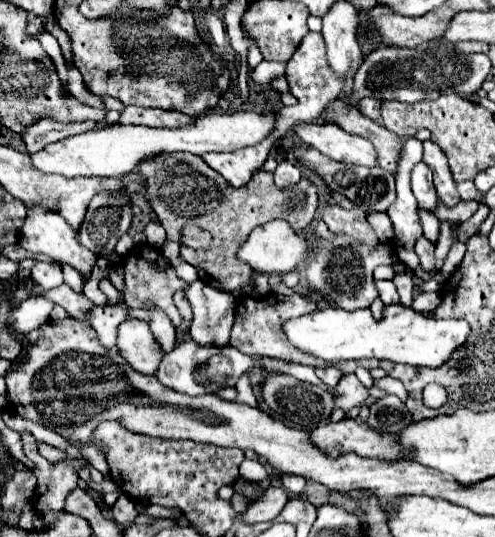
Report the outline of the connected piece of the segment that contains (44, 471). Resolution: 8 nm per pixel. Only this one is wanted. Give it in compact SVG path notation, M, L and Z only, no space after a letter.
M20 432L22 442L24 442L24 456L28 462L32 462L32 472L38 476L38 486L36 486L36 498L34 500L48 500L50 510L62 510L64 508L64 494L68 490L74 490L78 486L78 470L88 468L90 462L82 456L74 458L68 456L62 462L48 462L36 448L36 438L30 432Z

